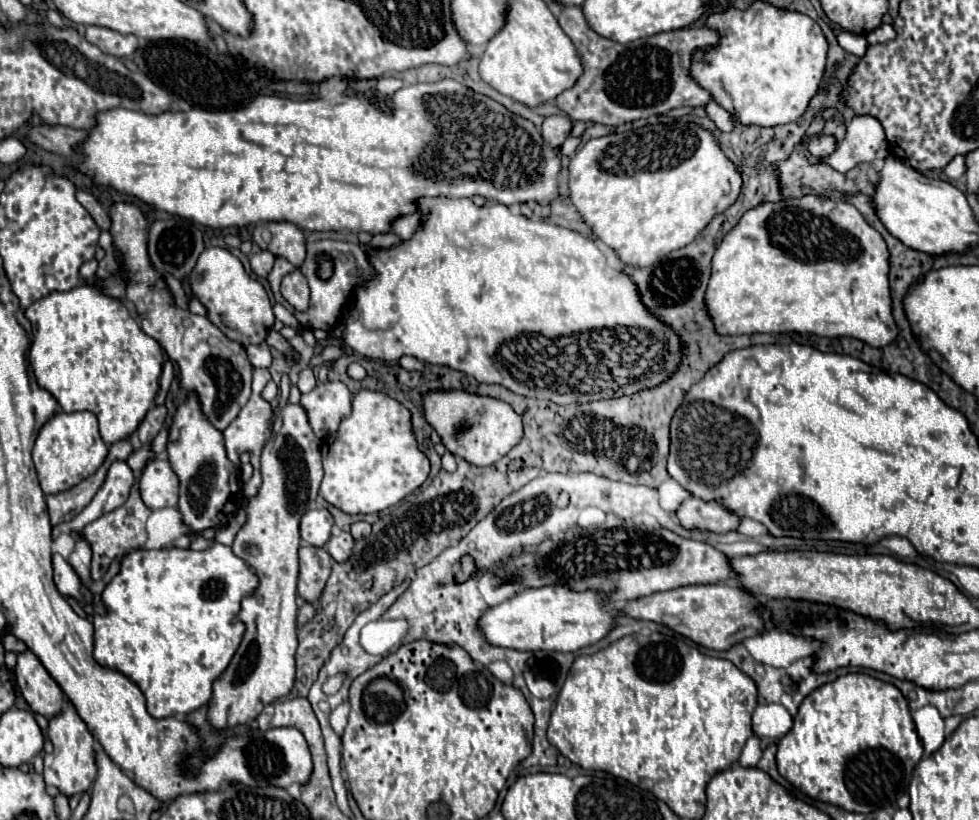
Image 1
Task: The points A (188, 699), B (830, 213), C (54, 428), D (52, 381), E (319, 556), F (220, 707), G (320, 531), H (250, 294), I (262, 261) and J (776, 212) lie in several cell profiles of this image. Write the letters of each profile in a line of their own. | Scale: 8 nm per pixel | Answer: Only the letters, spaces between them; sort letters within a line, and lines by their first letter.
A
B J
C
D
E
F
G
H
I

